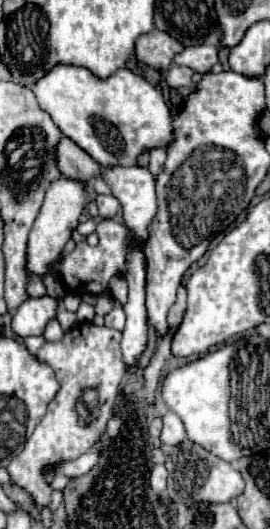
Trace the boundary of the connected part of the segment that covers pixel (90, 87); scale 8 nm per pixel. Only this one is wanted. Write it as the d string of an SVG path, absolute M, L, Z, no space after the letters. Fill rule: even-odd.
M56 64L40 80L36 80L32 92L40 108L50 114L60 132L74 140L102 166L136 164L138 154L146 148L166 148L166 144L174 138L172 116L162 92L128 68L120 68L102 80L88 68Z

